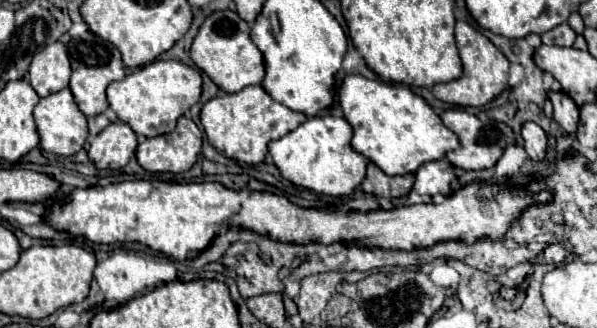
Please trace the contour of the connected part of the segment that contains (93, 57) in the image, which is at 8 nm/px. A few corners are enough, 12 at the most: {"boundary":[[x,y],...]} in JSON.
{"boundary":[[86,32],[68,42],[70,90],[86,116],[126,76],[120,50]]}

